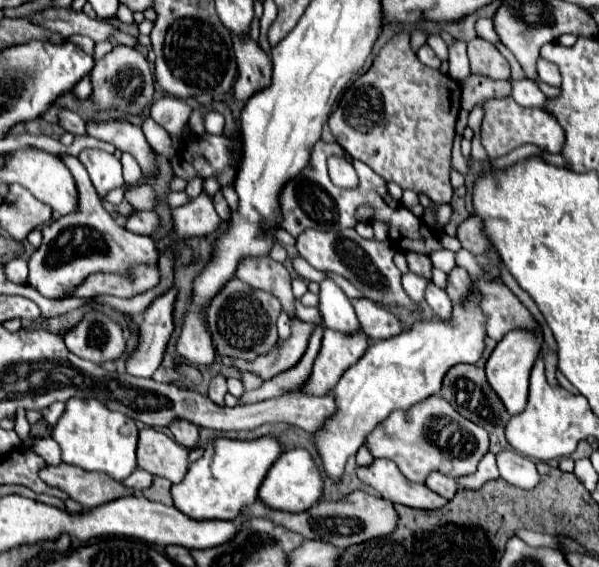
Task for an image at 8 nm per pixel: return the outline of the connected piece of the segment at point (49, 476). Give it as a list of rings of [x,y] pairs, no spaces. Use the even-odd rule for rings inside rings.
[[[67,463],[57,467],[49,465],[41,469],[39,477],[51,487],[67,491],[69,497],[79,501],[85,509],[95,509],[119,497],[135,495],[133,489],[125,487],[119,481],[113,481],[111,477],[107,477],[107,473],[87,473]]]

